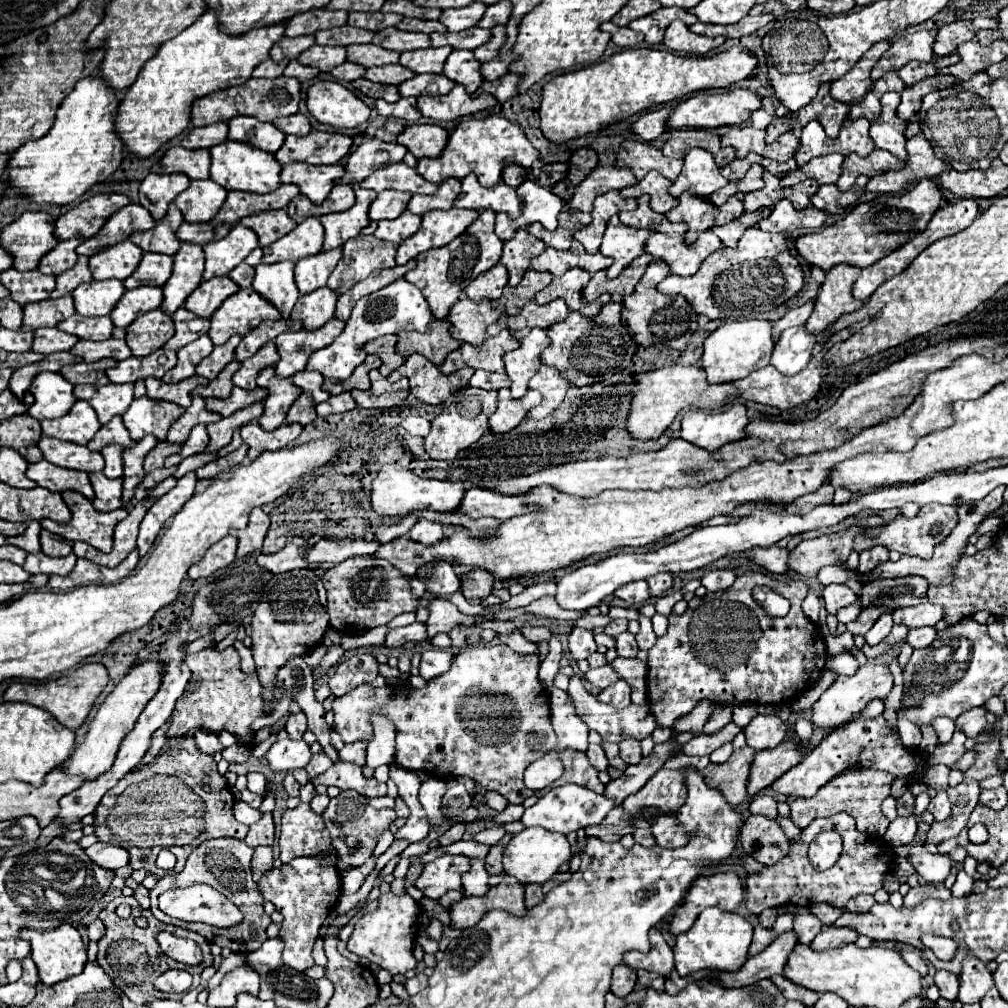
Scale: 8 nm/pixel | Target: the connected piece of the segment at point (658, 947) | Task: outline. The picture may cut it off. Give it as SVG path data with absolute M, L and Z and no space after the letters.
M652 929L650 943L652 943L652 949L648 953L628 951L622 957L622 963L628 965L630 969L648 969L648 971L654 971L660 975L668 975L674 969L672 949L668 947L668 943L664 941L664 937L658 929Z

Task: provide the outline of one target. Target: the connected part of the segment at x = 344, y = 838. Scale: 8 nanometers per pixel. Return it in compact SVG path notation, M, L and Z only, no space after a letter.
M334 797L330 799L330 805L326 807L326 811L322 813L322 819L328 831L332 833L332 843L338 857L348 867L360 867L372 857L372 851L378 843L380 833L388 829L390 823L398 819L398 815L394 809L372 809L366 797Z

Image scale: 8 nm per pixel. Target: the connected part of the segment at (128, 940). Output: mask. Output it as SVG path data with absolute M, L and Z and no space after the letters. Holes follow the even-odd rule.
M120 895L120 897L116 897L114 901L110 901L104 911L100 911L100 919L102 919L102 923L106 925L106 935L104 935L104 937L100 939L100 943L98 943L98 949L100 949L100 951L98 951L98 963L102 965L104 973L106 973L110 979L114 979L116 987L122 989L122 993L124 993L132 1003L148 1003L148 1001L160 999L160 993L152 987L152 981L154 981L160 973L164 973L164 971L168 971L168 969L184 969L184 971L192 973L192 975L194 975L194 981L196 981L194 985L198 985L198 979L200 979L202 969L208 967L208 965L212 965L212 961L214 961L214 957L212 957L212 953L210 953L210 943L208 943L202 935L184 931L184 929L174 927L174 925L166 925L166 923L158 921L150 911L134 909L134 905L132 905L132 915L130 915L128 919L120 919L120 917L116 915L116 907L118 907L120 903L132 905L132 903L134 903L134 897L122 897L122 895ZM136 913L148 917L148 927L146 927L146 929L140 929L140 927L134 923ZM160 931L170 931L170 933L174 933L174 935L178 935L178 937L190 937L190 939L194 939L194 941L202 947L204 965L190 967L190 965L184 965L184 963L178 963L178 961L166 957L166 955L160 951L158 943L156 943L156 935L158 935Z

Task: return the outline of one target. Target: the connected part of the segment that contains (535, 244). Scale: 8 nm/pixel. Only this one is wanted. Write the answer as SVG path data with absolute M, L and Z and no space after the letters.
M518 229L514 239L504 243L504 251L502 251L500 263L508 269L512 287L516 287L522 281L524 273L530 267L532 257L540 255L544 249L546 249L544 241L532 237L526 229Z

